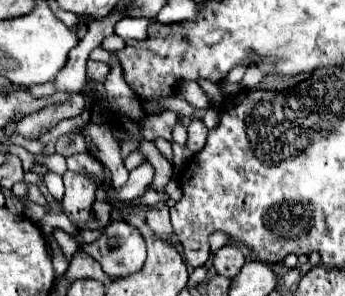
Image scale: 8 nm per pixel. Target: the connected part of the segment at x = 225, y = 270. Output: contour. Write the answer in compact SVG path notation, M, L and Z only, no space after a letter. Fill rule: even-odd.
M224 245L214 253L214 269L218 275L232 279L242 269L244 263L246 263L244 253L236 245Z

